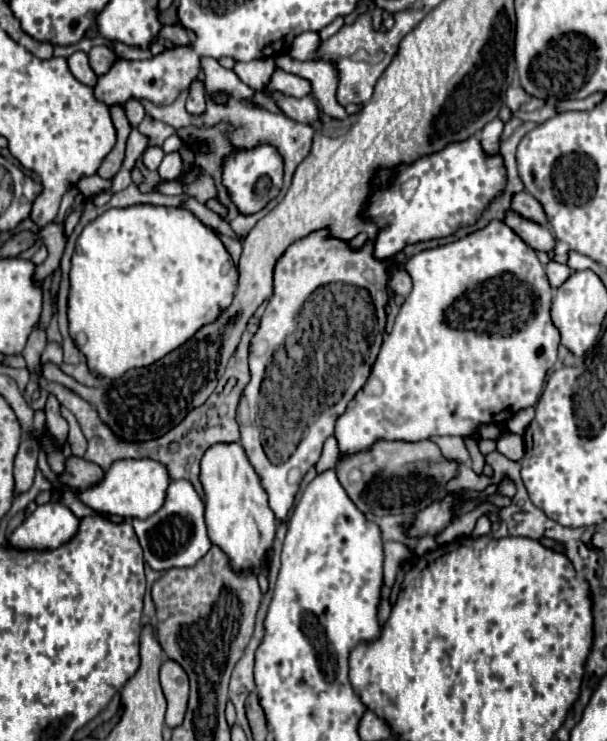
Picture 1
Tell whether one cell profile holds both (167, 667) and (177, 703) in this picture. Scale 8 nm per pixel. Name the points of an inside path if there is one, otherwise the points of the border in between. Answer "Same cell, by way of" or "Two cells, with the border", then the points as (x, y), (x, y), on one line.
Same cell, by way of (175, 698)

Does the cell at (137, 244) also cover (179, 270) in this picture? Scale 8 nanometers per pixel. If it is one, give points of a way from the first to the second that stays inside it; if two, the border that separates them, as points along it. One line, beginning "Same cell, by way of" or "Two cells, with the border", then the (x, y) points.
Same cell, by way of (158, 256)

